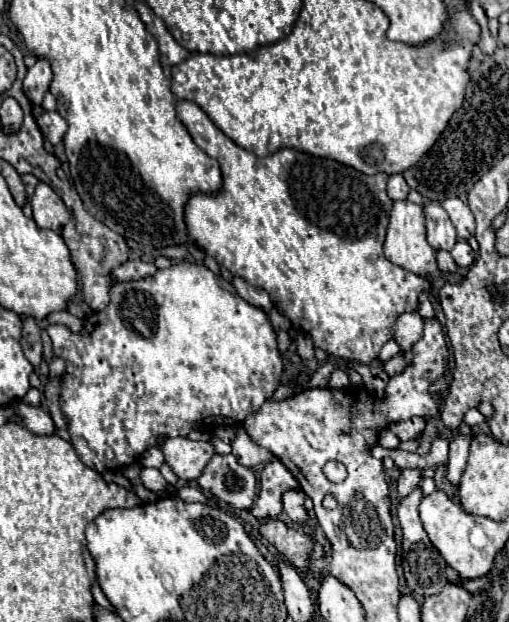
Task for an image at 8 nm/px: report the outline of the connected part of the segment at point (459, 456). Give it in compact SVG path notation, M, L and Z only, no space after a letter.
M457 434L453 436L451 444L449 444L449 464L447 464L447 478L451 484L457 484L461 478L461 472L467 464L467 456L469 456L469 444L471 444L471 434Z

